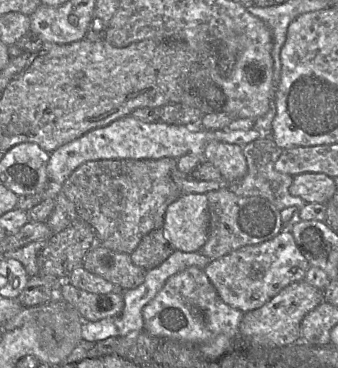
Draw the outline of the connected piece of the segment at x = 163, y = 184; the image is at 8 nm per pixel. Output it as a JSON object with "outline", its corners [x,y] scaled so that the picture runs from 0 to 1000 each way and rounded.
{"outline":[[[491,427],[476,432],[317,432],[275,435],[240,446],[228,454],[180,505],[180,519],[219,554],[234,598],[260,606],[281,628],[284,663],[340,685],[388,690],[414,655],[453,625],[476,622],[485,606],[485,590],[494,563],[524,543],[536,530],[530,511],[530,462],[524,457],[524,432]]]}

